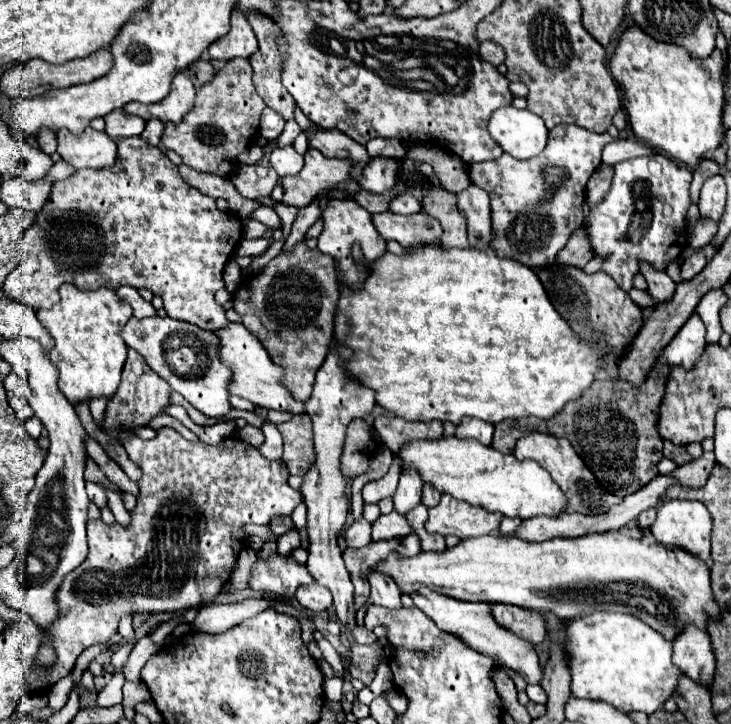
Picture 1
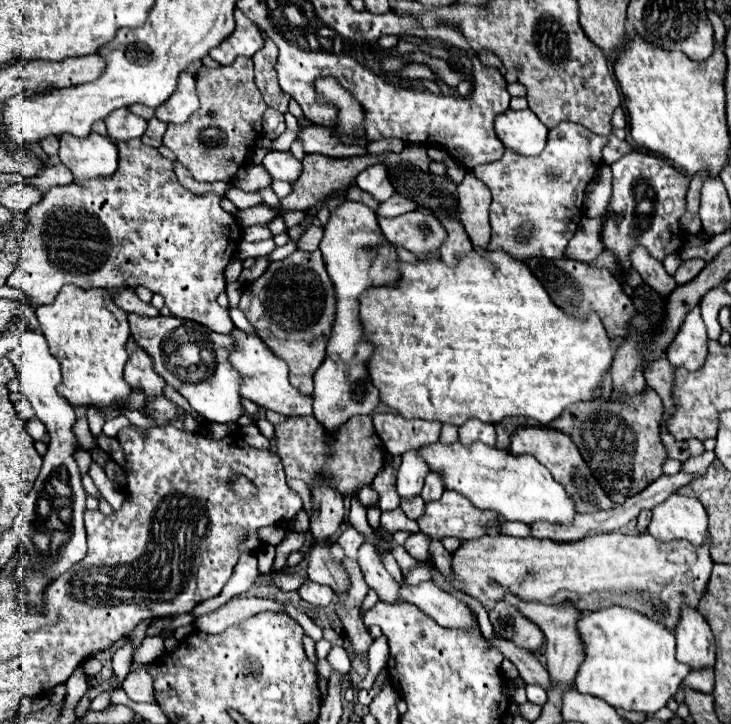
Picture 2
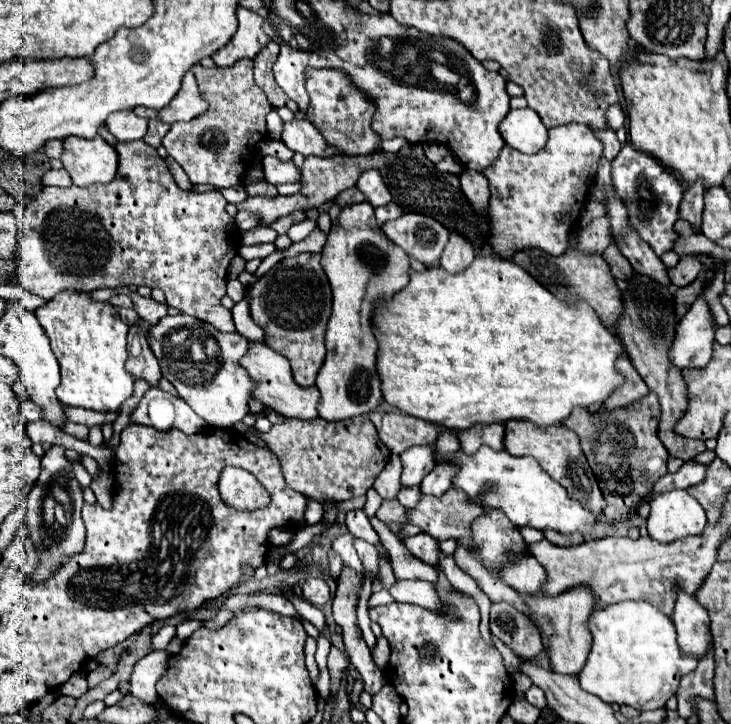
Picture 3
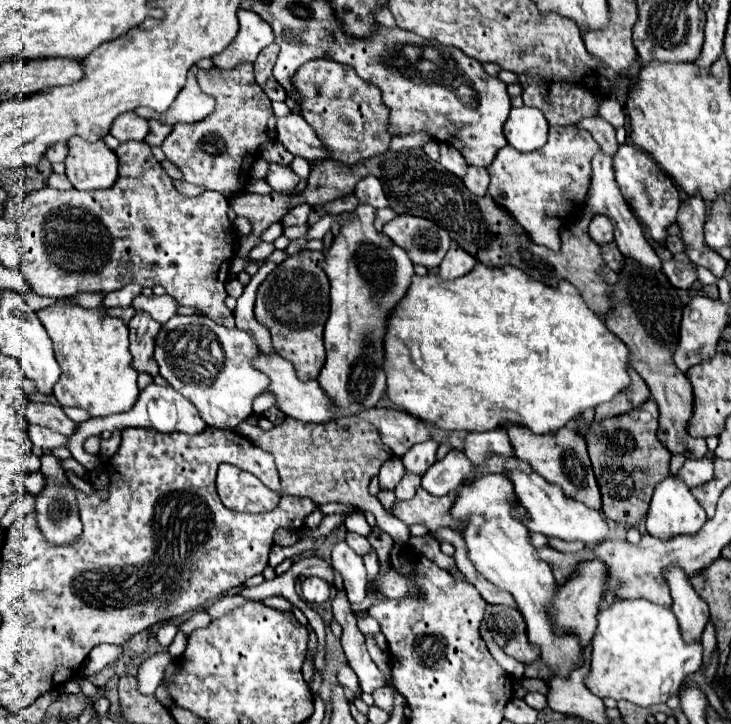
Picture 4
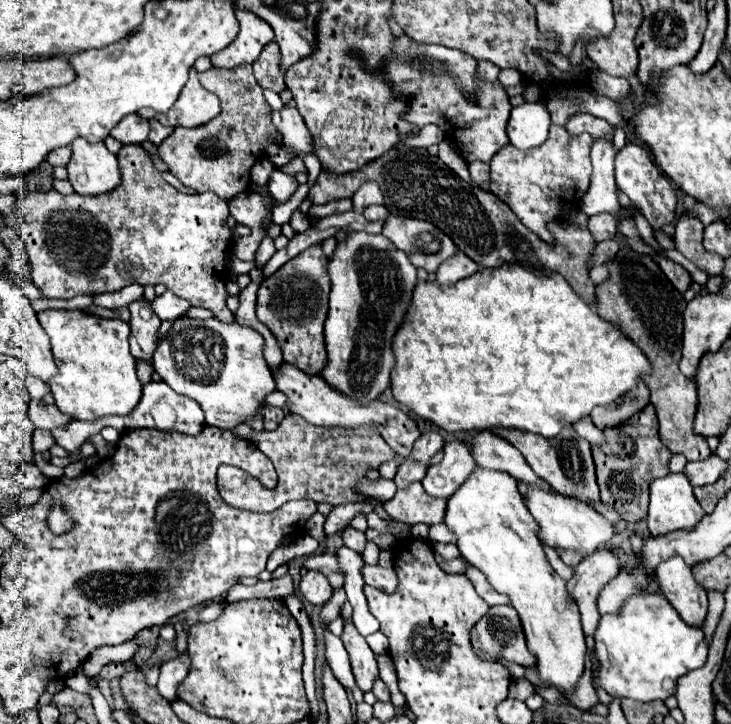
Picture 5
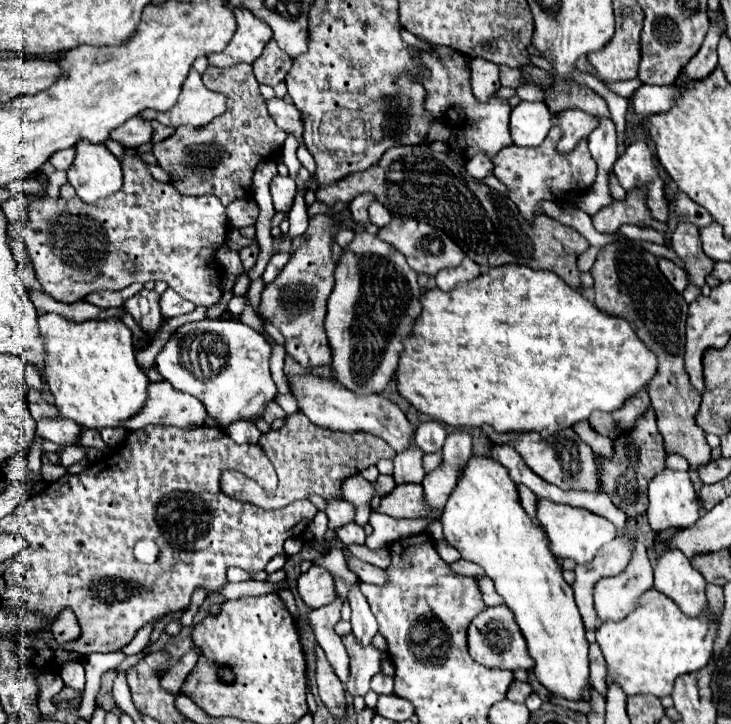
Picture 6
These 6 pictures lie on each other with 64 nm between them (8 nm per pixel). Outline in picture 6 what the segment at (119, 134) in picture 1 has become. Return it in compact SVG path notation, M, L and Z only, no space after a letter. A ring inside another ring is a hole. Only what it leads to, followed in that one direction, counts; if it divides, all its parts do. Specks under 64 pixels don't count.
M132 116L130 120L126 120L122 126L114 128L110 132L110 138L120 142L124 148L138 148L144 142L150 142L152 138L152 126L148 120L140 118L140 116Z

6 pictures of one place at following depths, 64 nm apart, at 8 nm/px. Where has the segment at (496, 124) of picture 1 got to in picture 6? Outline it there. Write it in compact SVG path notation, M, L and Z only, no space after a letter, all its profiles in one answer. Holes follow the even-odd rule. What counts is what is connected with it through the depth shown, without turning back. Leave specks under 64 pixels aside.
M520 102L512 108L510 136L516 146L538 146L552 128L552 114L544 102Z

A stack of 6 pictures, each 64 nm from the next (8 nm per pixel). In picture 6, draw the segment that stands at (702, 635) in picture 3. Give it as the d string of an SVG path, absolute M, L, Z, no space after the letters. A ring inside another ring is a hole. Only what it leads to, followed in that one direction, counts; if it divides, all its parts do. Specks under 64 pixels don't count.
M670 550L654 566L654 588L666 594L686 616L700 616L706 608L706 582L680 550Z

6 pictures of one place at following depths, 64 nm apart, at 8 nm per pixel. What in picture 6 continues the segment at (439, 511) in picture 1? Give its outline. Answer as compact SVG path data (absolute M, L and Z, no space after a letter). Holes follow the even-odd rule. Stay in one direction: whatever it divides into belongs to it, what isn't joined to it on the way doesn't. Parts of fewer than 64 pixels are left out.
M422 484L396 486L392 494L382 498L378 512L392 518L434 518L434 512L424 500Z

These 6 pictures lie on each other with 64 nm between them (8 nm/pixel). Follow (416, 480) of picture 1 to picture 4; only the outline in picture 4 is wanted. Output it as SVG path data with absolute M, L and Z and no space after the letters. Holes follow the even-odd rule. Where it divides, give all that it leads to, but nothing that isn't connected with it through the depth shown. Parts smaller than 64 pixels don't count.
M428 440L428 442L424 442L424 444L412 446L412 448L402 456L402 462L404 462L406 472L408 472L408 474L424 476L424 472L436 462L436 448L438 448L438 442L434 442L434 440Z

